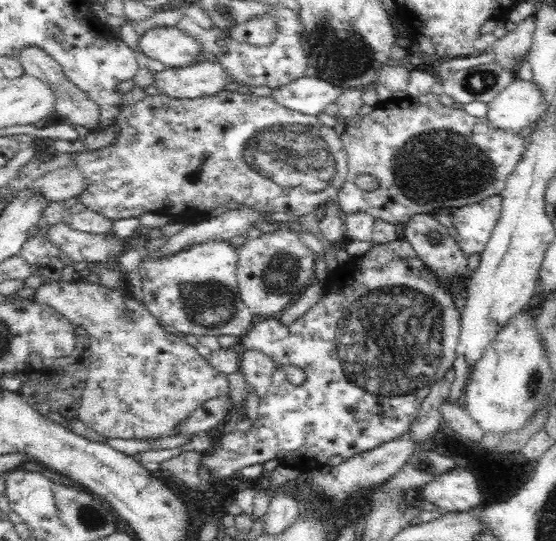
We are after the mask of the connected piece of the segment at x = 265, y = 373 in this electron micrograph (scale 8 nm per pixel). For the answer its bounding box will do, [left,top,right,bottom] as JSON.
[240,349,276,399]

